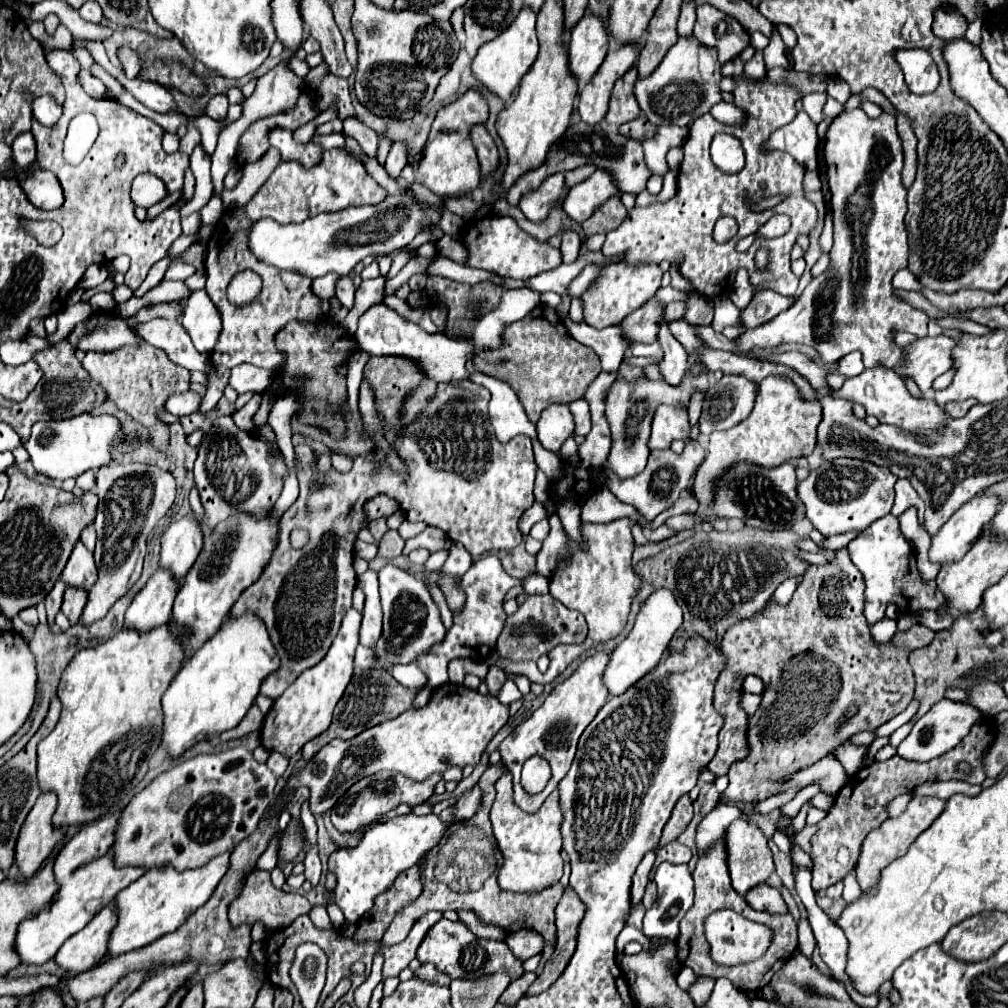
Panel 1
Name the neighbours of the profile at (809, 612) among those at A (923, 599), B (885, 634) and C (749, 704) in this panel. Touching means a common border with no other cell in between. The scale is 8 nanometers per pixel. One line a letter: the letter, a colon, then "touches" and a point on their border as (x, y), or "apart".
A: touches (857, 569)
B: touches (872, 637)
C: touches (744, 709)

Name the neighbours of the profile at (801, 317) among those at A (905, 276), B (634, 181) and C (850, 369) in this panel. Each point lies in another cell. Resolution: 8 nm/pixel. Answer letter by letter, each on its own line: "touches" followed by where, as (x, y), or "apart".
A: touches (893, 276)
B: apart
C: touches (852, 351)

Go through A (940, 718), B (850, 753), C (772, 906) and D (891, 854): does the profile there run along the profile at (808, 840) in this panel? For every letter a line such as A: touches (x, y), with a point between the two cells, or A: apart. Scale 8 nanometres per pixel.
A: touches (942, 753)
B: touches (856, 771)
C: apart
D: touches (863, 842)

